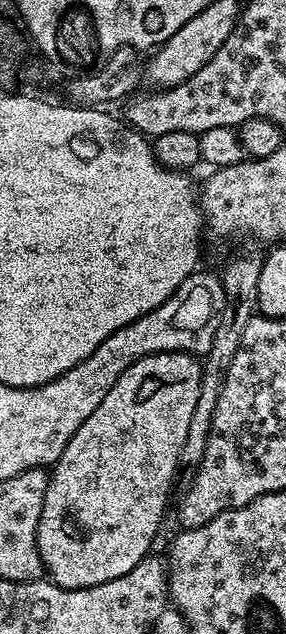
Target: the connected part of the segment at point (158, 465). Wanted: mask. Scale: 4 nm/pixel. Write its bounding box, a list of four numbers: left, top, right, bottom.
[37,352,202,588]

